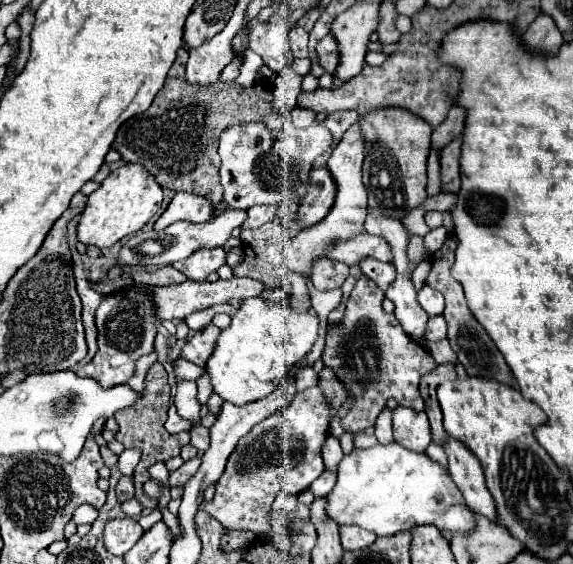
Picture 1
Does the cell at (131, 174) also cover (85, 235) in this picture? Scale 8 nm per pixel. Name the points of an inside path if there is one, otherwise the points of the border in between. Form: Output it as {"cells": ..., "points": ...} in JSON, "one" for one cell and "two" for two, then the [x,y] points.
{"cells":"one","points":[[87,235]]}

